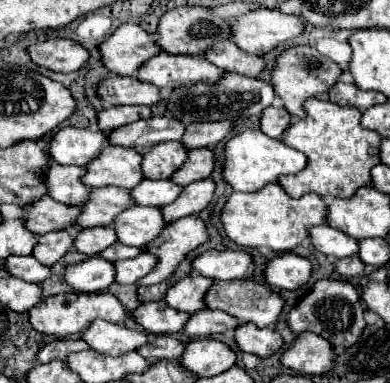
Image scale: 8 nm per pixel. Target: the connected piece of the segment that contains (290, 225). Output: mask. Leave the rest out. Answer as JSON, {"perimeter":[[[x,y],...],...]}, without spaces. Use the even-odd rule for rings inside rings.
{"perimeter":[[[270,184],[254,194],[234,192],[222,212],[222,222],[228,238],[246,248],[270,248],[274,252],[290,252],[310,234],[308,228],[326,222],[326,202],[318,194],[290,198],[280,184]]]}

